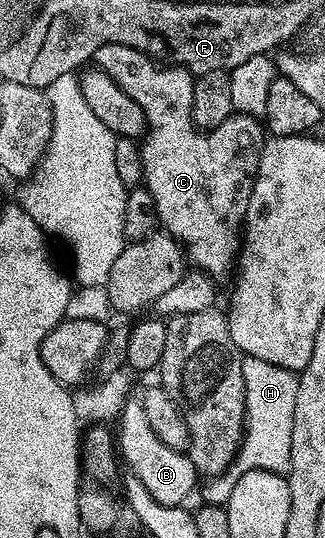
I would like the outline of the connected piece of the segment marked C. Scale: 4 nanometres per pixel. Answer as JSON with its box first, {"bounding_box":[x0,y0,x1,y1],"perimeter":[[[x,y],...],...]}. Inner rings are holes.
{"bounding_box":[92,45,268,279],"perimeter":[[[127,45],[100,47],[100,51],[94,53],[92,61],[97,68],[114,79],[120,90],[130,99],[134,99],[144,111],[146,131],[140,141],[142,180],[145,189],[152,191],[152,199],[156,199],[159,226],[178,240],[187,262],[195,270],[221,279],[229,269],[231,272],[235,268],[238,251],[242,248],[242,234],[248,203],[254,190],[254,177],[258,173],[262,147],[268,140],[263,122],[259,118],[249,117],[246,113],[234,113],[214,129],[203,131],[193,121],[195,74],[189,73],[181,65],[159,63],[150,54]]]}

